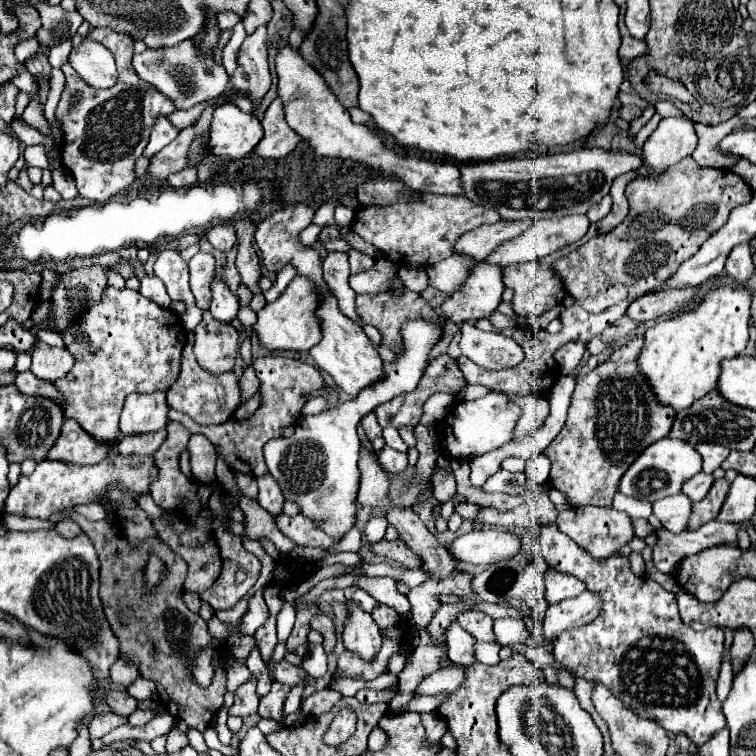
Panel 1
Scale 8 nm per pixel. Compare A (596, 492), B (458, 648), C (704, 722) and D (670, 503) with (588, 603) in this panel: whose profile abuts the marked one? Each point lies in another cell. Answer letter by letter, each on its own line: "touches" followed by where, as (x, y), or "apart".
A: apart
B: apart
C: touches (589, 621)
D: apart

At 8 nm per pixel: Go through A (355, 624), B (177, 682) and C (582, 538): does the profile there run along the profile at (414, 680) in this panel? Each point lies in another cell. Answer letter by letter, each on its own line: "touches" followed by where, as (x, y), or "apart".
A: apart
B: apart
C: apart

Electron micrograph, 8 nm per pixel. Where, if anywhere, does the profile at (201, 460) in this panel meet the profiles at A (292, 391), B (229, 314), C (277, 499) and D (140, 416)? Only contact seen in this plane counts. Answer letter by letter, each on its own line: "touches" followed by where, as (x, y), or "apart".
A: touches (210, 441)
B: apart
C: apart
D: apart

